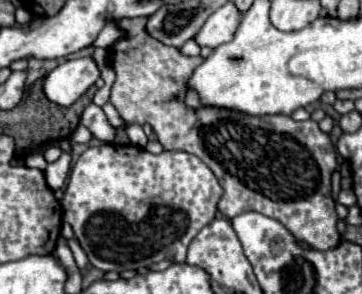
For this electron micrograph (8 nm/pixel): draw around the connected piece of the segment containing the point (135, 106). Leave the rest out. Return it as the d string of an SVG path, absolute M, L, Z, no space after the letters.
M148 17L118 19L116 23L124 35L108 47L108 57L116 73L110 103L116 107L120 119L126 125L142 127L148 123L158 135L164 151L186 151L202 159L224 189L218 201L218 211L224 217L232 219L246 211L258 211L280 221L298 241L308 243L312 249L334 249L340 243L340 233L336 229L338 215L334 211L336 201L330 193L330 175L336 169L336 149L330 137L320 131L318 123L312 119L294 121L292 117L250 117L246 113L230 113L228 109L198 107L196 111L188 111L184 107L186 77L202 63L202 57L184 57L178 49L162 45L146 31Z

